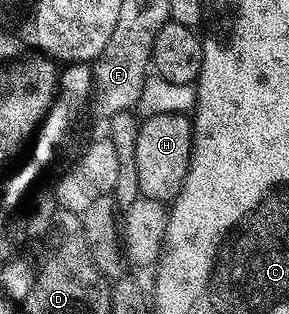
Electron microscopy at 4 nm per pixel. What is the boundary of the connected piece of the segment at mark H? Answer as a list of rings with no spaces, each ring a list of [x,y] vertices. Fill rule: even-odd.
[[[160,113],[147,116],[138,126],[136,168],[139,196],[170,203],[181,191],[192,160],[193,133],[191,118],[184,114]]]

